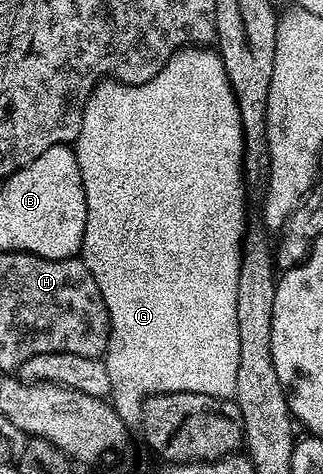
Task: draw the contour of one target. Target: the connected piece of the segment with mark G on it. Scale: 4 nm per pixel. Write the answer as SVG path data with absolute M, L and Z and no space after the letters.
M190 44L178 50L152 80L138 86L130 86L121 80L98 82L85 105L83 124L75 143L79 172L83 176L83 192L87 196L87 224L79 257L91 276L95 276L95 284L99 284L103 304L109 313L111 354L117 358L126 354L131 361L141 365L137 370L137 378L141 382L118 377L111 384L111 405L127 424L132 423L132 418L133 421L140 419L141 403L151 394L195 392L216 398L233 398L235 395L235 372L239 372L239 324L235 320L235 292L239 288L241 244L245 241L247 229L247 222L244 222L246 179L238 167L240 135L237 110L234 109L236 96L224 68L224 57L209 49L213 48Z

